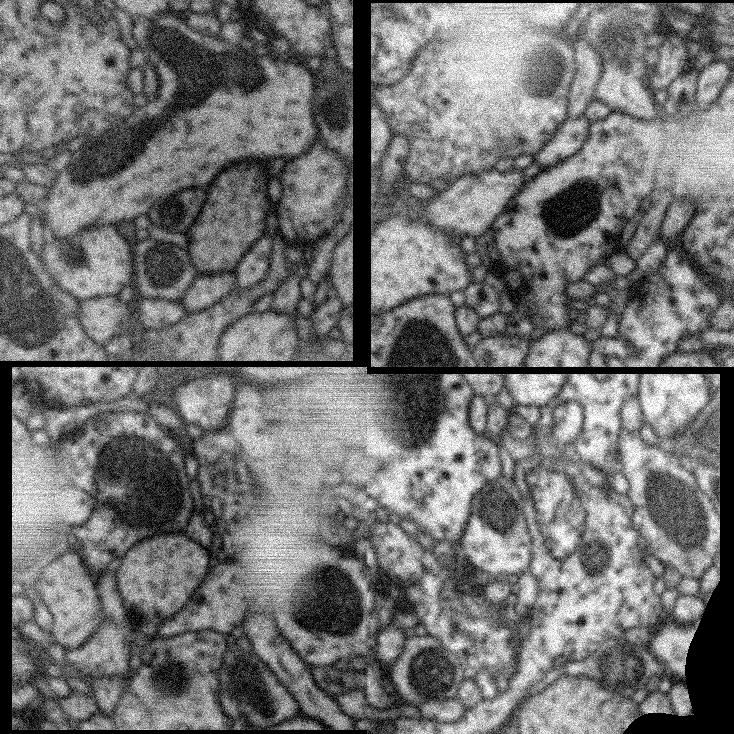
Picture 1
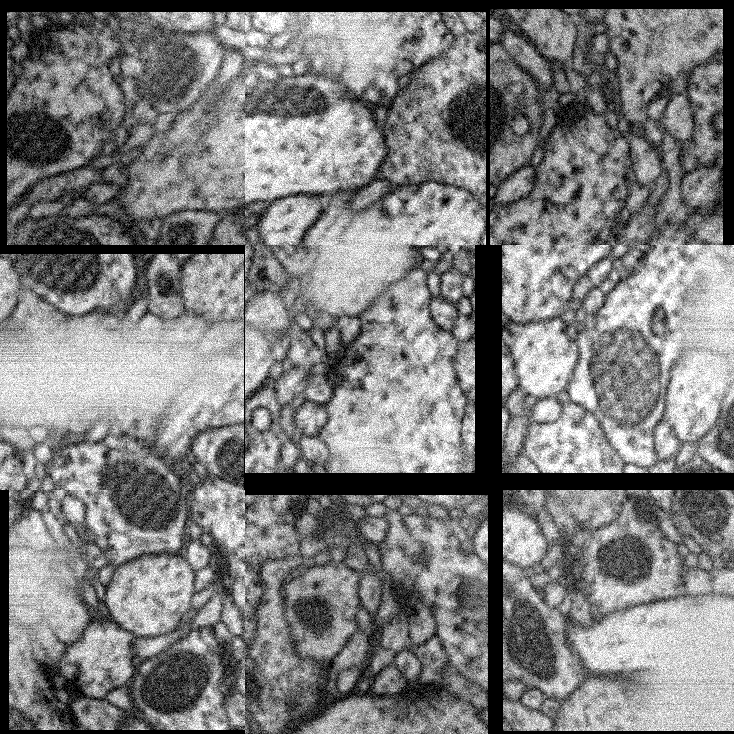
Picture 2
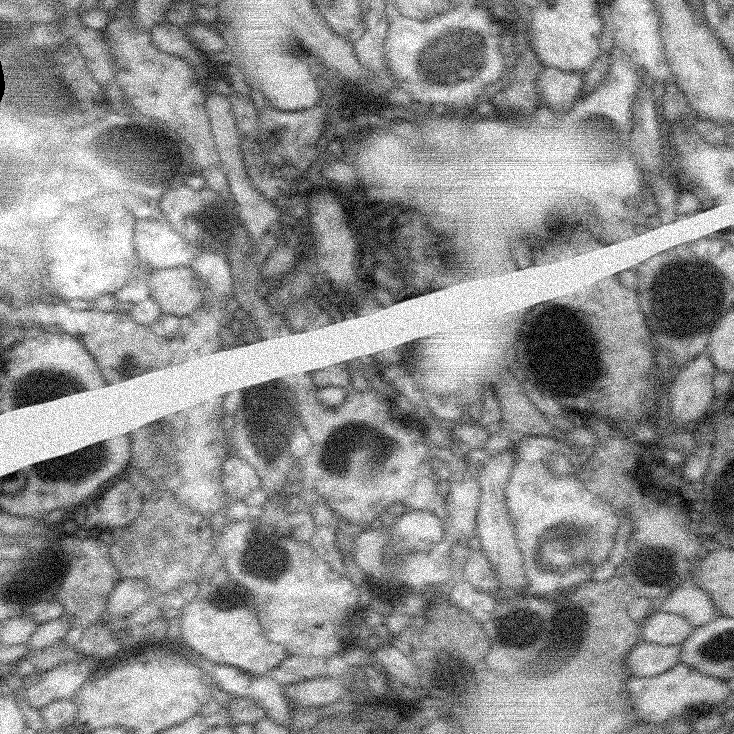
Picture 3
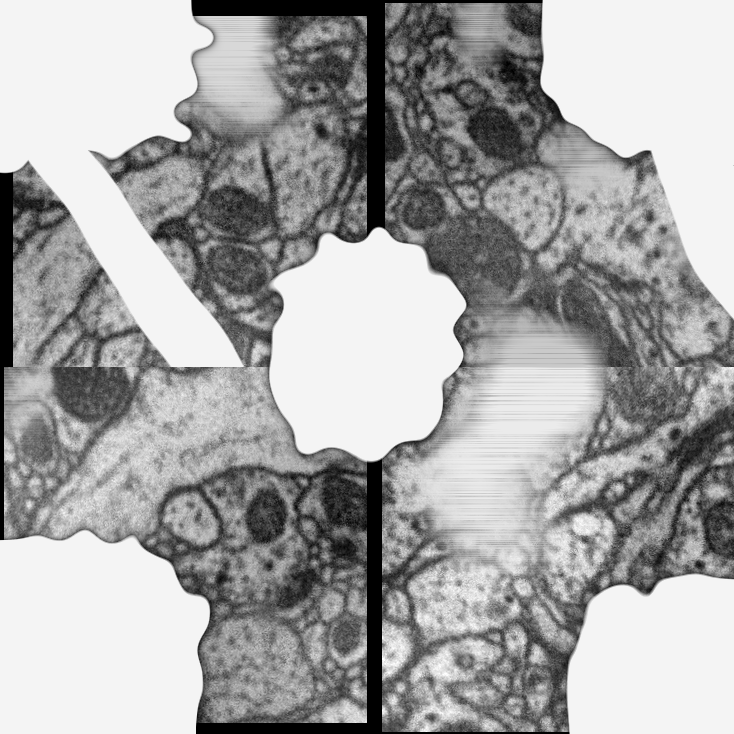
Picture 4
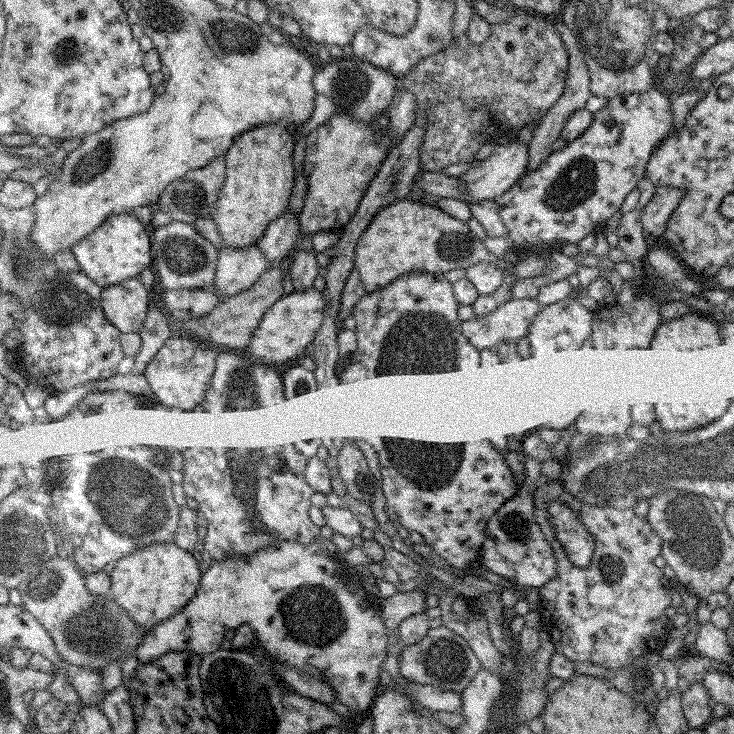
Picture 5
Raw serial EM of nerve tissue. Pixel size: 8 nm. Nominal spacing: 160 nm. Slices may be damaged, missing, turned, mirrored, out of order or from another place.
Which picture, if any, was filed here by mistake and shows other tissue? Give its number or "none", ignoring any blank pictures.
3

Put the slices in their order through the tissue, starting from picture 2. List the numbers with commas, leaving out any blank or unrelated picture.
2, 1, 5, 4

